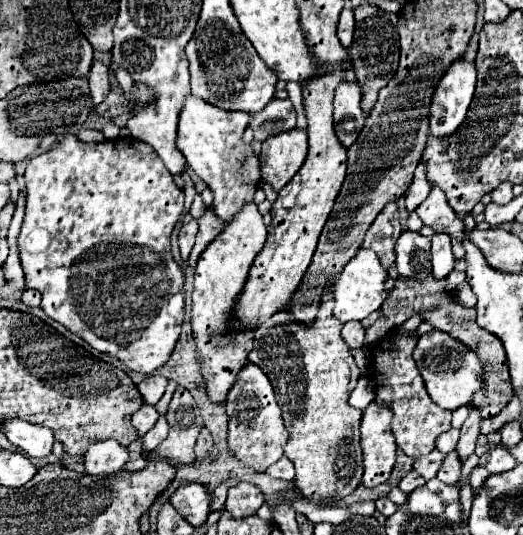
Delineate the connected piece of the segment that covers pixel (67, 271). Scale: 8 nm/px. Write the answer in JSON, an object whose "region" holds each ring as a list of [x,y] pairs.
{"region":[[[64,135],[64,141],[60,141],[56,149],[50,149],[30,159],[26,167],[26,191],[28,191],[28,201],[26,201],[24,223],[18,235],[18,253],[20,253],[24,277],[26,277],[26,287],[42,293],[40,307],[44,309],[44,313],[50,319],[64,325],[68,331],[80,335],[94,349],[120,359],[136,373],[148,375],[160,369],[174,351],[174,345],[180,337],[182,317],[184,317],[184,273],[180,271],[180,267],[176,265],[170,253],[172,229],[184,213],[184,193],[176,187],[172,175],[166,171],[158,153],[148,143],[142,143],[132,137],[118,137],[102,143],[82,143],[76,139],[76,135]]]}

